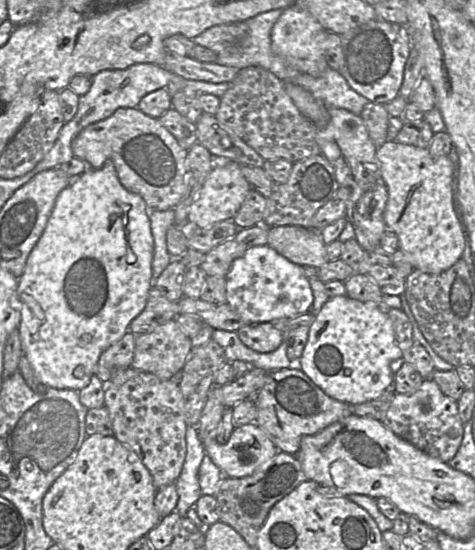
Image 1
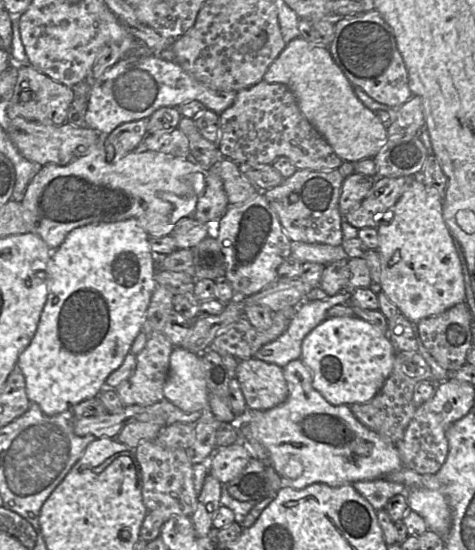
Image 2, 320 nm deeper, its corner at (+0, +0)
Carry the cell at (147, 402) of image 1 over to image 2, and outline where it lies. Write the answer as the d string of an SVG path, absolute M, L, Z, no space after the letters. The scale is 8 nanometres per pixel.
M146 441L135 449L135 456L142 472L143 503L150 513L158 513L164 523L174 516L189 516L197 507L198 495L194 488L193 464L186 450L165 449L156 441Z

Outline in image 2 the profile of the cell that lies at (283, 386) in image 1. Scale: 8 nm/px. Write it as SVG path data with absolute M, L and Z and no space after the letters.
M254 357L239 360L236 379L248 409L267 410L283 403L288 385L283 368Z

